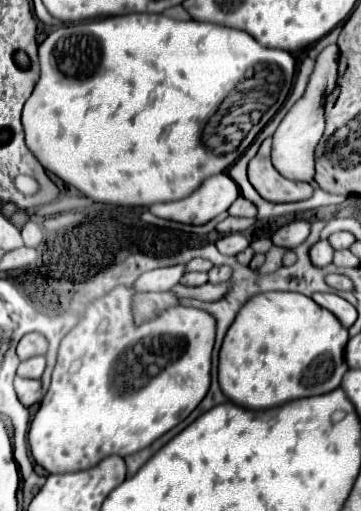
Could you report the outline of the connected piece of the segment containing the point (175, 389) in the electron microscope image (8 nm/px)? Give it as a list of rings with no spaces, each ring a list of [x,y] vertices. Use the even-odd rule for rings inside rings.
[[[117,285],[113,291],[109,291],[107,295],[95,299],[93,303],[89,303],[89,307],[85,309],[85,315],[81,317],[81,321],[63,337],[61,345],[59,345],[59,353],[57,353],[57,365],[53,369],[53,377],[51,377],[51,385],[37,409],[37,413],[31,419],[29,425],[29,449],[31,455],[35,459],[37,465],[41,465],[47,473],[71,473],[71,471],[83,471],[89,467],[95,467],[103,457],[107,455],[119,455],[119,457],[127,457],[131,453],[137,453],[141,449],[145,449],[147,445],[151,445],[157,437],[161,437],[163,433],[167,433],[169,429],[173,429],[181,419],[185,419],[205,397],[207,389],[209,389],[209,379],[211,379],[211,351],[213,351],[213,343],[215,343],[215,331],[217,331],[217,321],[213,321],[213,315],[205,313],[203,309],[197,307],[183,307],[183,305],[173,305],[169,309],[165,309],[163,313],[159,313],[155,319],[149,319],[145,323],[141,323],[139,327],[133,325],[133,313],[131,313],[131,305],[133,305],[133,297],[139,291],[133,285]],[[143,367],[163,367],[155,377],[151,377],[145,385],[143,385]]]

